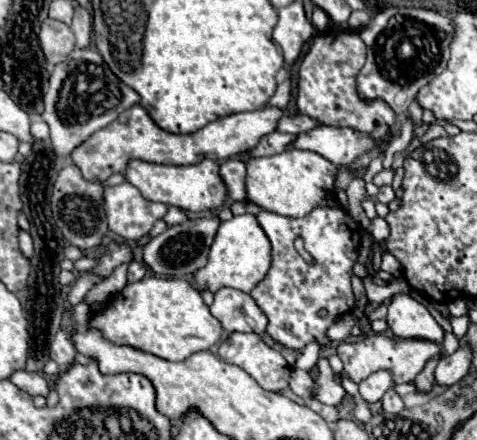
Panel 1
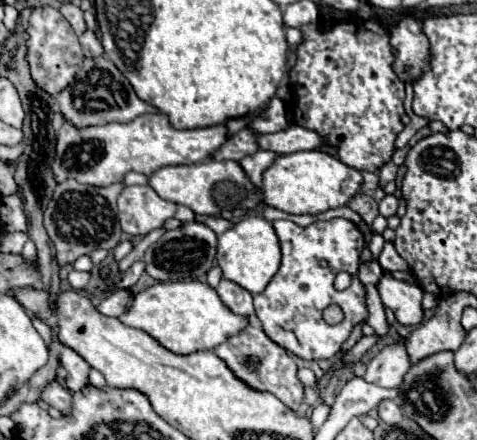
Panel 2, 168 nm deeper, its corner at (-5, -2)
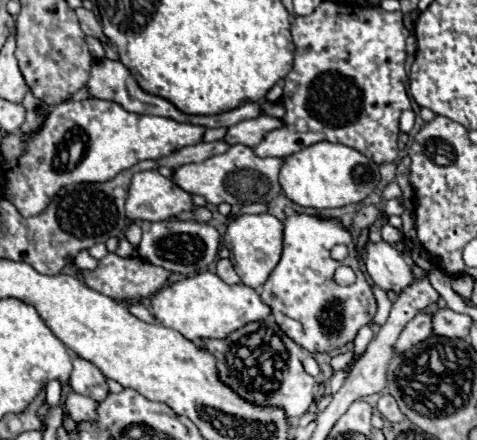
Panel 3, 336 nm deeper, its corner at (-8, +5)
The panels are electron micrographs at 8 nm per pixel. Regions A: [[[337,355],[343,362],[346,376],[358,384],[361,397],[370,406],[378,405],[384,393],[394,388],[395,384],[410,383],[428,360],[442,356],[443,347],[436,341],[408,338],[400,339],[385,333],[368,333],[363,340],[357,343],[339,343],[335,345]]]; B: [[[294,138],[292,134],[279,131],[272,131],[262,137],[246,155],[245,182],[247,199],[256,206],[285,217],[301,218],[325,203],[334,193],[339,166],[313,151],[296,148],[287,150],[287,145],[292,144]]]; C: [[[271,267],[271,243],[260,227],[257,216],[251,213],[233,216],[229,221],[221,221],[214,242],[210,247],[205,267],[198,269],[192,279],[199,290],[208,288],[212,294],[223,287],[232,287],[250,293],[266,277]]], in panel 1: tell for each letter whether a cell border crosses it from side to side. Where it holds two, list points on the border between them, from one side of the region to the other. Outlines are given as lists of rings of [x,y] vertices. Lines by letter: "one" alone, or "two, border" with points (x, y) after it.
A: two, border (359, 384), (366, 376), (378, 369), (387, 370), (394, 384)
B: two, border (286, 150), (276, 154), (248, 158)
C: one

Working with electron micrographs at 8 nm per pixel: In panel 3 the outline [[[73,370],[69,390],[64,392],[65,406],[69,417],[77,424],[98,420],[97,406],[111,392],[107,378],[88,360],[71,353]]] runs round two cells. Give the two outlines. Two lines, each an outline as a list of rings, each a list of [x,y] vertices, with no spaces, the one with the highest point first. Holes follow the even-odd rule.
[[[71,353],[73,370],[70,375],[69,390],[81,396],[88,396],[95,402],[104,401],[111,392],[108,389],[107,378],[88,360]]]
[[[68,390],[64,392],[65,406],[69,417],[77,424],[95,422],[98,420],[98,403],[88,396],[81,396],[77,392]]]

